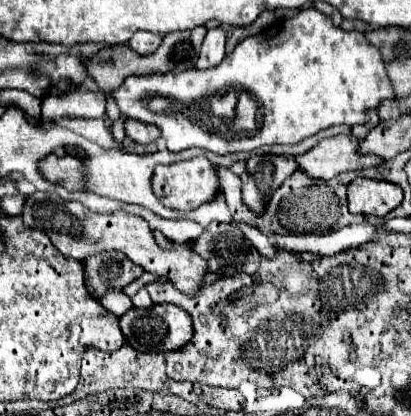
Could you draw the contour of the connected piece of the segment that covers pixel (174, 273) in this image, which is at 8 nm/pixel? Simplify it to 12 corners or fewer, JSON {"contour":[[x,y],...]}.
{"contour":[[48,192],[24,202],[22,220],[68,258],[108,250],[186,294],[208,262],[188,244],[160,250],[148,224],[96,214]]}

